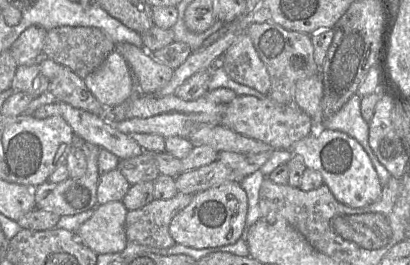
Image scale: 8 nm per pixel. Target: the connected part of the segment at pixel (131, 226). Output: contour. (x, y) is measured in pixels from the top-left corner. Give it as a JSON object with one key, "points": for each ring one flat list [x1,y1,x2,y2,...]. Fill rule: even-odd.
{"points":[[177,192,173,198,154,199,140,209,128,211,125,219,127,240,158,249,175,245,169,232,170,222,191,202,193,196]]}

